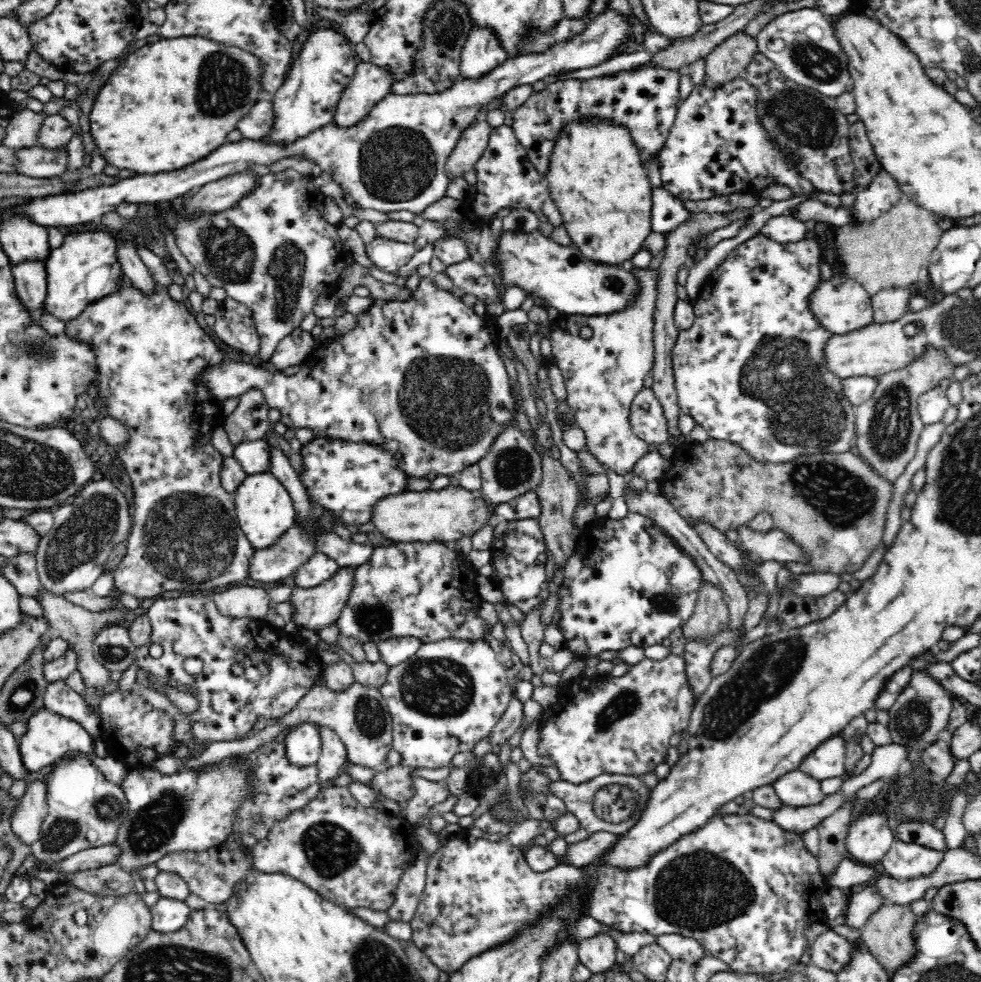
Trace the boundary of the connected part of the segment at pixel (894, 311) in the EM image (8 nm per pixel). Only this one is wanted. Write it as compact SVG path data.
M887 288L871 295L873 309L872 324L886 324L895 322L898 318L908 313L908 300L910 300L908 288Z

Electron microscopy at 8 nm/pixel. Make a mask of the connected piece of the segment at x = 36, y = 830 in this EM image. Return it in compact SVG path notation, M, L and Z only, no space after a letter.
M30 781L22 800L10 814L8 831L15 834L24 844L31 845L40 838L42 823L48 811L45 781Z

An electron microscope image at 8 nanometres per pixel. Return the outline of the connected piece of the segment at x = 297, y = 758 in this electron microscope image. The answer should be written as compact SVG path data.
M304 722L289 728L282 741L286 756L294 766L312 766L321 753L322 730L315 723Z

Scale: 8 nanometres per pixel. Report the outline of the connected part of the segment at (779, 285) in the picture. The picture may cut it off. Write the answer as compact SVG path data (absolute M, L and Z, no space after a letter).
M759 234L740 244L704 279L696 298L692 301L695 315L693 326L679 332L676 342L674 342L673 353L670 354L680 411L692 416L696 424L708 432L710 439L728 441L738 445L759 464L786 464L786 462L792 462L796 458L810 456L810 454L841 454L853 450L854 447L856 437L855 407L846 400L842 393L841 378L830 373L830 369L826 369L822 365L822 350L824 350L828 338L833 334L819 324L808 306L808 296L820 280L818 266L822 259L822 252L820 252L816 240L803 239L800 242L779 244Z

